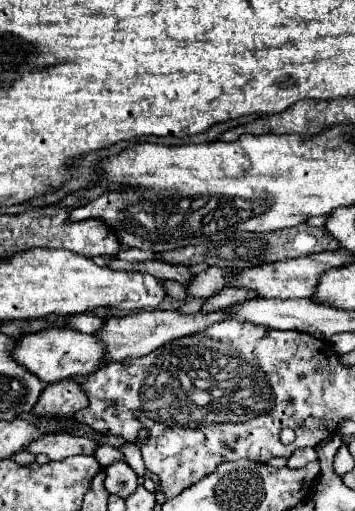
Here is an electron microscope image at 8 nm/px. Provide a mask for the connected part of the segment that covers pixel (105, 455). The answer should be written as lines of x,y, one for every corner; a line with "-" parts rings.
100,444
100,446
96,448
96,452
94,452
94,458
100,462
102,468
108,466
108,464
112,464
112,462
116,462
116,460
124,460
122,452
116,450
116,448
110,448
108,444

